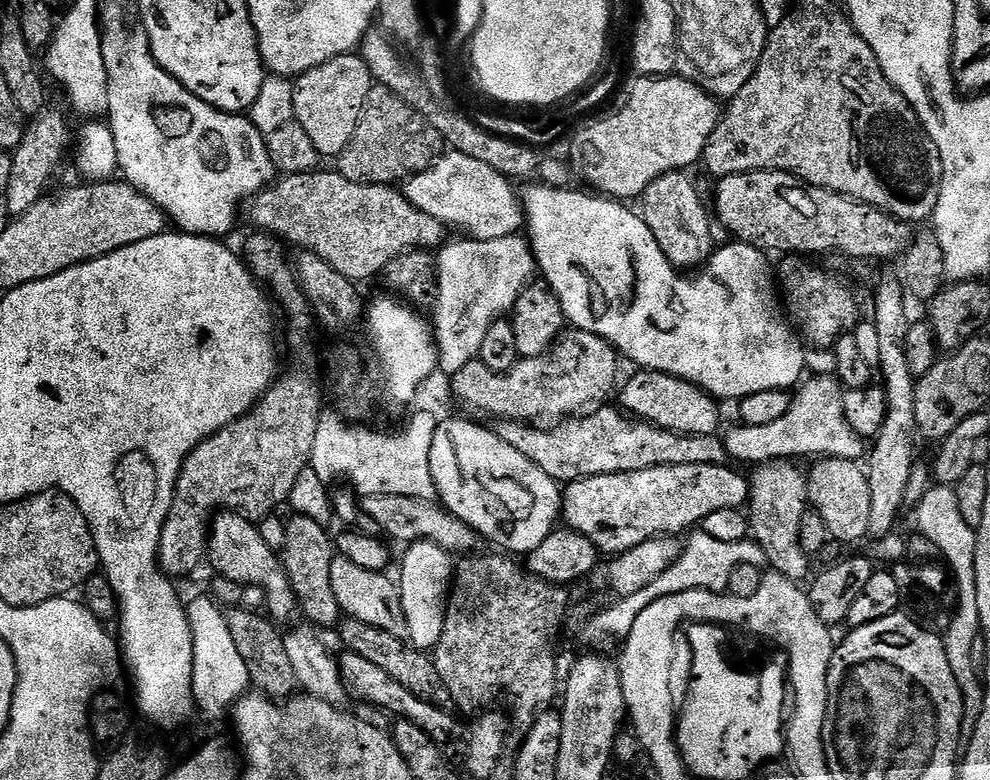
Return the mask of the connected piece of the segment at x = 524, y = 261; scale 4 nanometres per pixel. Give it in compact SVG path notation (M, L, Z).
M523 235L493 240L456 239L460 240L445 243L436 256L440 294L434 305L434 339L439 371L447 374L462 370L466 362L479 357L486 330L490 330L494 321L511 313L522 290L533 283L538 272L531 243Z

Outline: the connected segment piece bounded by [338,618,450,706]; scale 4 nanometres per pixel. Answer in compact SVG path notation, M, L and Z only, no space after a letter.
M351 618L345 619L339 625L339 630L340 640L347 651L362 654L362 658L374 662L374 666L382 666L382 670L386 670L386 674L390 674L394 682L402 682L402 686L406 686L410 694L428 700L431 704L444 706L449 703L450 697L446 686L442 678L438 678L435 659L427 651L406 646L401 637L390 634L386 630L378 630L378 626L366 626L366 622L358 622Z

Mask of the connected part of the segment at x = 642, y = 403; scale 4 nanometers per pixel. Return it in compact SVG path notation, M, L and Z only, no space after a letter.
M647 370L633 371L633 376L619 389L619 407L623 409L629 417L635 418L646 424L653 424L659 428L665 428L678 434L687 436L715 436L720 428L720 408L716 397L704 392L697 384L691 384L685 380L680 380L677 376L671 376L665 372L650 372Z

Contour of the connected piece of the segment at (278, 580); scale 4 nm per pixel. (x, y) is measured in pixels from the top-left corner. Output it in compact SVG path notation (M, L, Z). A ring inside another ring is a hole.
M227 510L217 513L209 529L208 562L217 575L232 579L236 583L261 587L265 591L266 612L273 621L288 620L297 615L295 592L285 573L283 563L275 549L263 541L259 527L239 512Z

